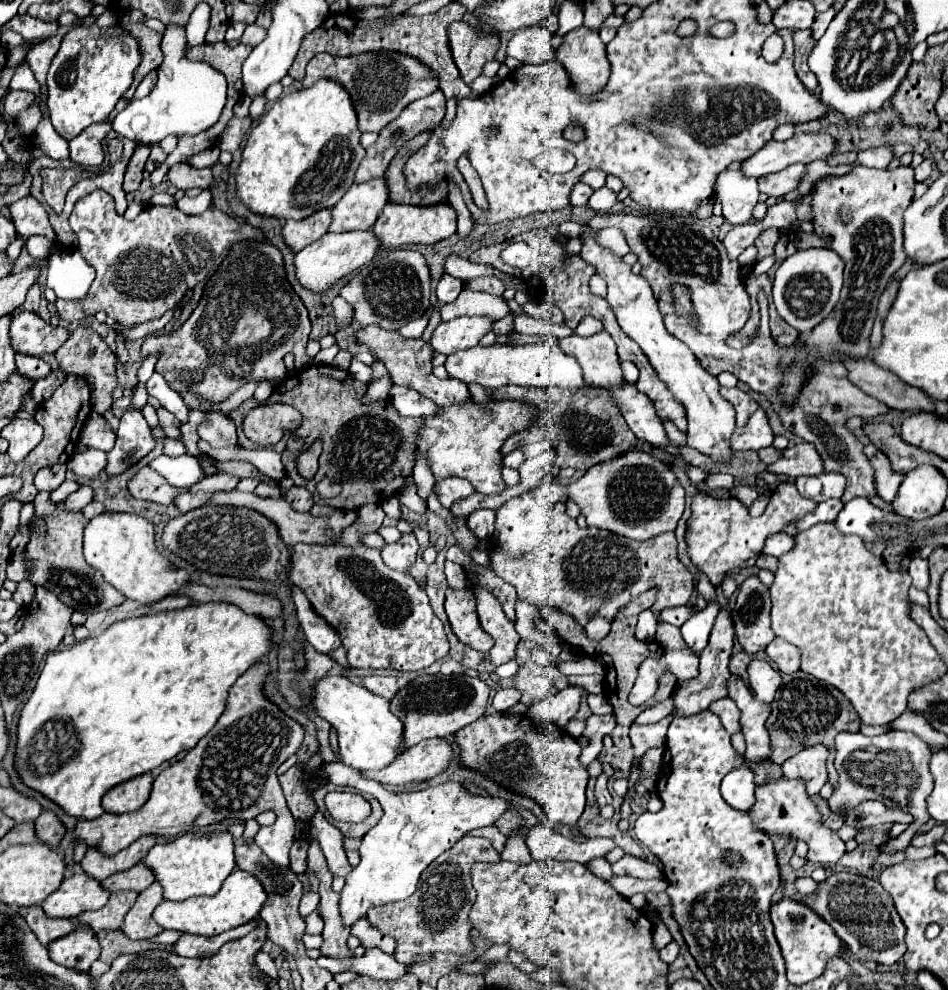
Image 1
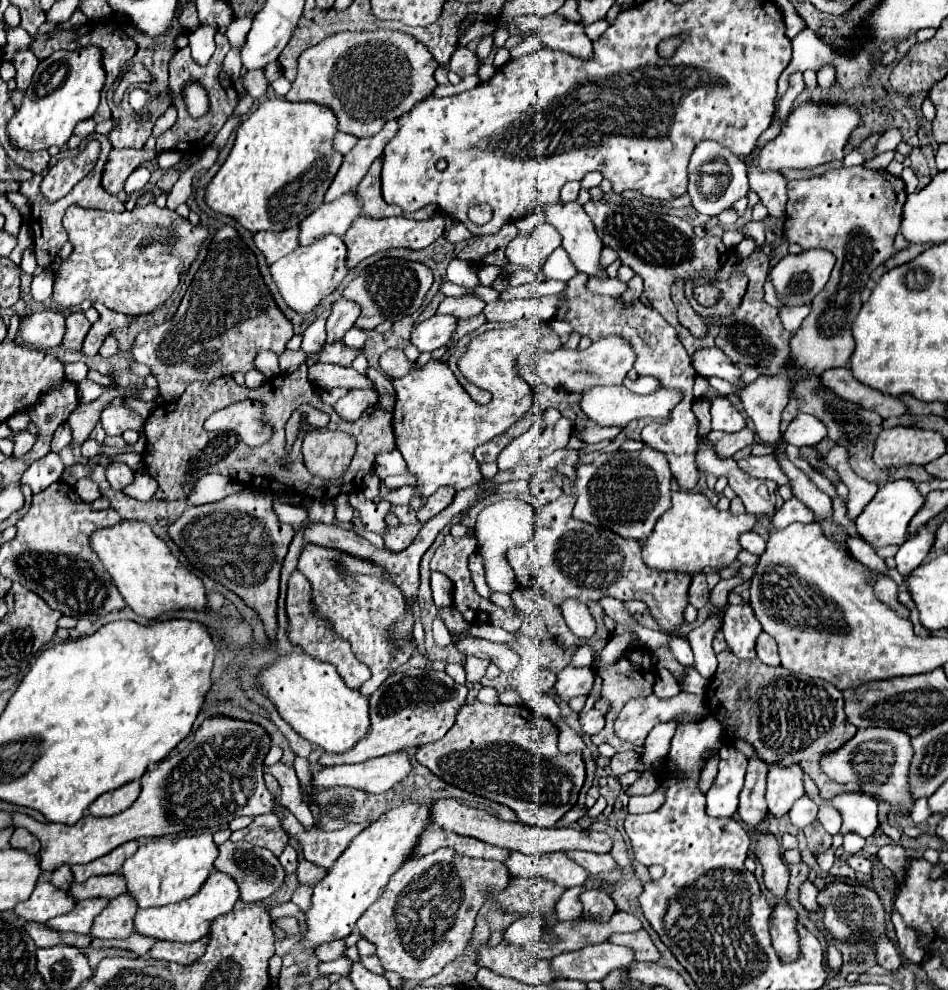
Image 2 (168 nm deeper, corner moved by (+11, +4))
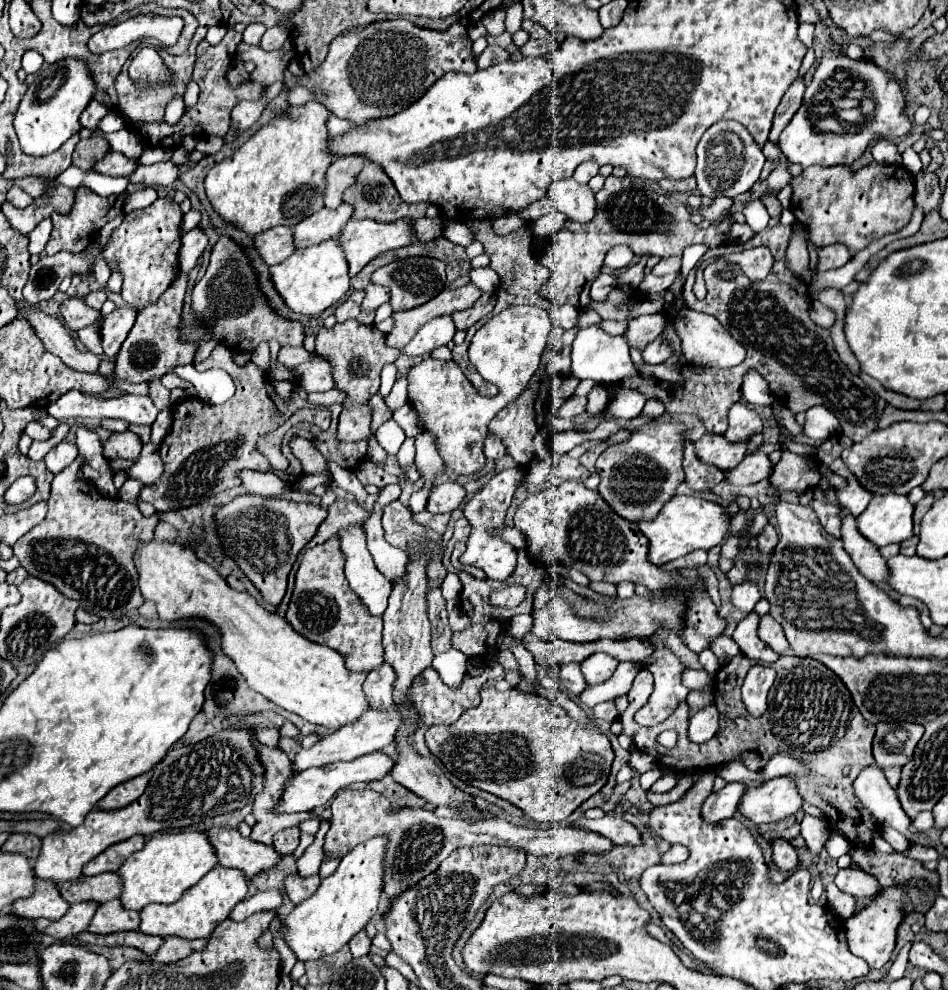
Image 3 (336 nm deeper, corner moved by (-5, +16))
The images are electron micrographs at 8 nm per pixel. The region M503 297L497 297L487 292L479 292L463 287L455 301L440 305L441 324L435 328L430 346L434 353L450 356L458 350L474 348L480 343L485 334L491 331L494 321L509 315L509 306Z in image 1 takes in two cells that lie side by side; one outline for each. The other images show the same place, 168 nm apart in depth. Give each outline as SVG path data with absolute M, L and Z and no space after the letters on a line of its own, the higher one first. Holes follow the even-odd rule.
M463 287L455 301L440 305L441 321L472 316L486 316L490 320L498 321L509 315L507 304L503 297Z
M472 316L454 318L447 322L441 322L435 328L430 346L434 353L450 356L458 350L474 348L480 343L485 334L491 331L493 320L486 316Z

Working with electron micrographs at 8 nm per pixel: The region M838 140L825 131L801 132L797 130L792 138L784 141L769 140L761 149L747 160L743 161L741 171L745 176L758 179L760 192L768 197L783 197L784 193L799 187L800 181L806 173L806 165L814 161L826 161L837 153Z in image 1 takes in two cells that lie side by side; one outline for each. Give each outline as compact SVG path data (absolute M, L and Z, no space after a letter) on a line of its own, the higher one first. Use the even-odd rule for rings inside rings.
M797 130L795 135L787 140L769 140L769 142L764 144L753 156L743 161L740 169L744 172L745 176L759 179L762 176L776 174L780 172L780 170L784 170L795 163L810 165L814 161L826 161L830 156L837 153L837 149L838 140L831 134L828 134L828 132L819 131L804 134L804 132Z
M795 163L776 174L760 177L758 187L760 192L767 194L768 197L783 197L784 193L799 187L805 173L806 165Z

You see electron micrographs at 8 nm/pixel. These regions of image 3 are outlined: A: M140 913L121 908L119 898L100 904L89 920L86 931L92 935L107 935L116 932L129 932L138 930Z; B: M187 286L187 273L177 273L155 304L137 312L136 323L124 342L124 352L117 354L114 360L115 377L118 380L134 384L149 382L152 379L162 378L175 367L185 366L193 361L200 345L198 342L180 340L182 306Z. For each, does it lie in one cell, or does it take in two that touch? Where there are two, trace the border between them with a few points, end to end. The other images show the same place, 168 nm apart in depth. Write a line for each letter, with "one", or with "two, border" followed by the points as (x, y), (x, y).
A: one
B: one

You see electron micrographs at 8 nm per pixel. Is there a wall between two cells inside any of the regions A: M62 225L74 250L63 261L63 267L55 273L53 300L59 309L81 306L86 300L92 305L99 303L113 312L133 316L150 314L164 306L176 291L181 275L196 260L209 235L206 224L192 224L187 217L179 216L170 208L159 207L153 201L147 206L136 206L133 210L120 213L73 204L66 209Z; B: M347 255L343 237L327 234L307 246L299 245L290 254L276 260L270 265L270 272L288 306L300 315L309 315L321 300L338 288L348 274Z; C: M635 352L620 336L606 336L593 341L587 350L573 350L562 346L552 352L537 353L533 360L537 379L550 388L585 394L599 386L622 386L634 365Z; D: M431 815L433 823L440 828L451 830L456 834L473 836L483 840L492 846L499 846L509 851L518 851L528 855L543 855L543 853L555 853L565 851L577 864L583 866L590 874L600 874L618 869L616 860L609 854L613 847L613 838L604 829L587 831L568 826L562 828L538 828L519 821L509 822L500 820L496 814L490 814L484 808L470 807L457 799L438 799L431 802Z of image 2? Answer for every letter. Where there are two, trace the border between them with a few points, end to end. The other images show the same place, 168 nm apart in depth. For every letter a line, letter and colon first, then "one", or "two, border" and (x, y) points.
A: one
B: one
C: one
D: two, border (565, 851), (579, 849), (593, 853), (608, 853)

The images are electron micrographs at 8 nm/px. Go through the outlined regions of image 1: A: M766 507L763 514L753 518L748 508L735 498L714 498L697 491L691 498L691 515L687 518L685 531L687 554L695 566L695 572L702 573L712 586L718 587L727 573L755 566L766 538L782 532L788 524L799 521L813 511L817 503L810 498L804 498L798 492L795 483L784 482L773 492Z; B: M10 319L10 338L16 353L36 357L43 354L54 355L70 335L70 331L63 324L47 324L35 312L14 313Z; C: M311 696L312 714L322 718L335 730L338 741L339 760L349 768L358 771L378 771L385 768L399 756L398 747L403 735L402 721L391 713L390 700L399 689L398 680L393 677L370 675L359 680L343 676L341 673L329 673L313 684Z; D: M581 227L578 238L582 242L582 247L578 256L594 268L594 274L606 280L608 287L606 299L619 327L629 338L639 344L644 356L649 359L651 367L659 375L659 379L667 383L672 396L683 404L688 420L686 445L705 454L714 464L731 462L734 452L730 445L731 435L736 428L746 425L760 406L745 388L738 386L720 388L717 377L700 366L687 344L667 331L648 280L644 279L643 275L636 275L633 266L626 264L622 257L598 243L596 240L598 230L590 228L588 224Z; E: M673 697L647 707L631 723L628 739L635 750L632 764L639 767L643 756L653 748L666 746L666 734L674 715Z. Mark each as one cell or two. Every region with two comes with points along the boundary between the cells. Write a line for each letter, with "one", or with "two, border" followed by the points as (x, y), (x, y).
A: one
B: one
C: two, border (359, 680), (370, 691), (384, 696), (389, 701)
D: two, border (720, 388), (718, 393), (731, 405), (734, 411), (734, 425), (736, 427)
E: two, border (671, 715), (666, 715), (654, 722), (634, 722)

